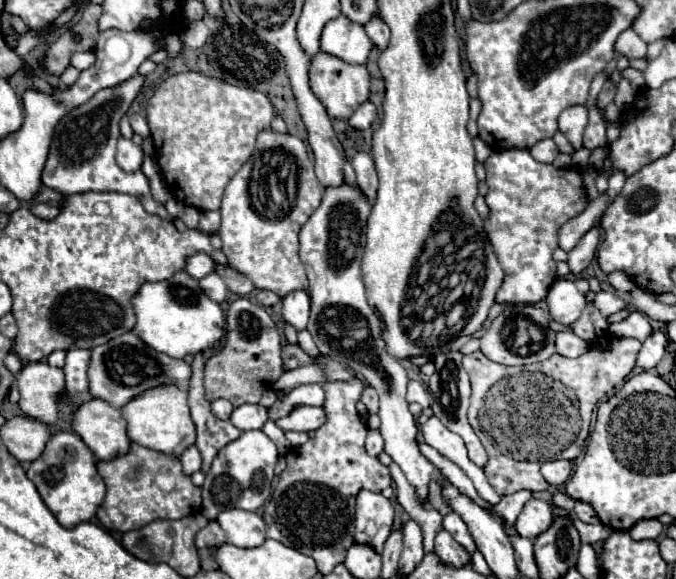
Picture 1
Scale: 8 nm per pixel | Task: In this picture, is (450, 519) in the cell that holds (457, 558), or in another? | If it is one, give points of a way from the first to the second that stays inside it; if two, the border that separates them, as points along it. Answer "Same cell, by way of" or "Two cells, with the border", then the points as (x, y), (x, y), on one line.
Two cells, with the border (443, 529), (449, 532), (472, 555)

